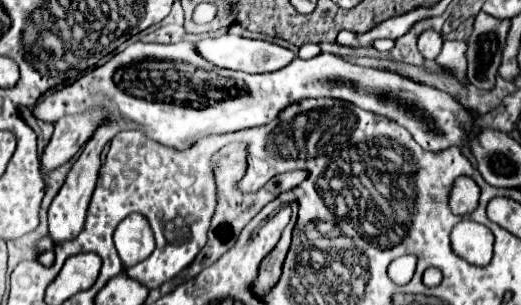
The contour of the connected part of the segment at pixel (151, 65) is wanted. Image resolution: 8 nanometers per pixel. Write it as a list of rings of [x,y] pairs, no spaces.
[[[133,42],[123,52],[115,54],[107,64],[93,68],[77,82],[45,96],[43,102],[33,108],[33,114],[39,120],[57,122],[67,114],[81,114],[93,110],[95,96],[107,98],[107,104],[103,106],[107,110],[107,118],[103,124],[99,124],[91,140],[87,142],[87,146],[91,148],[83,148],[83,154],[73,164],[65,184],[49,206],[49,236],[53,244],[73,240],[77,238],[77,234],[83,232],[87,206],[97,184],[97,174],[101,166],[99,154],[115,134],[131,126],[155,132],[145,136],[165,146],[187,148],[189,144],[207,134],[235,132],[241,128],[267,124],[277,116],[281,108],[291,102],[303,98],[329,96],[399,122],[413,134],[417,144],[425,150],[439,152],[453,144],[463,146],[473,128],[469,112],[453,96],[433,86],[417,84],[393,72],[355,66],[333,54],[319,54],[311,60],[295,58],[291,64],[277,72],[245,74],[225,70],[207,62],[197,52],[193,42]]]

